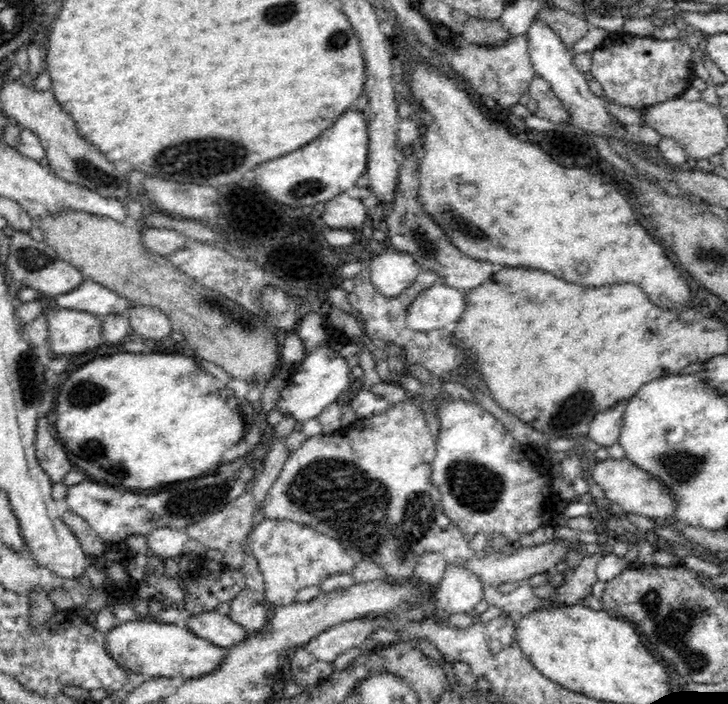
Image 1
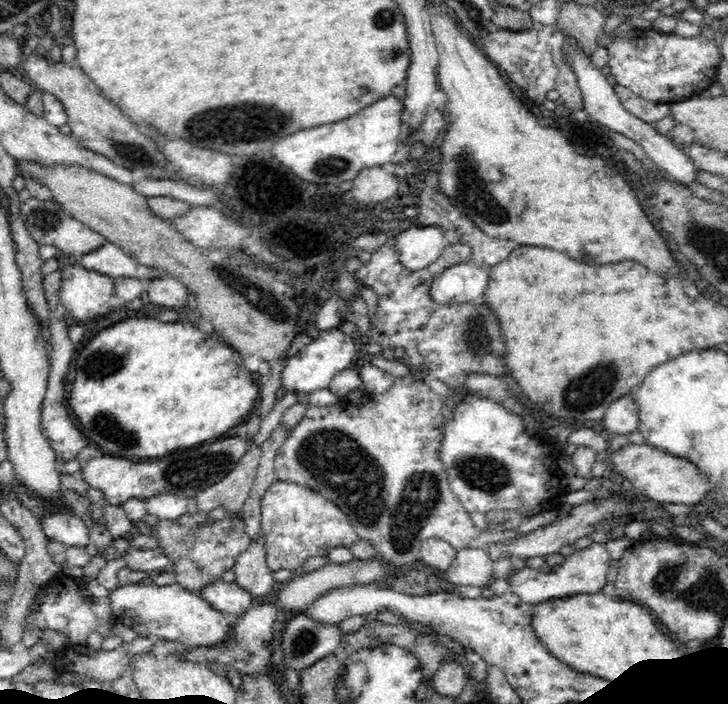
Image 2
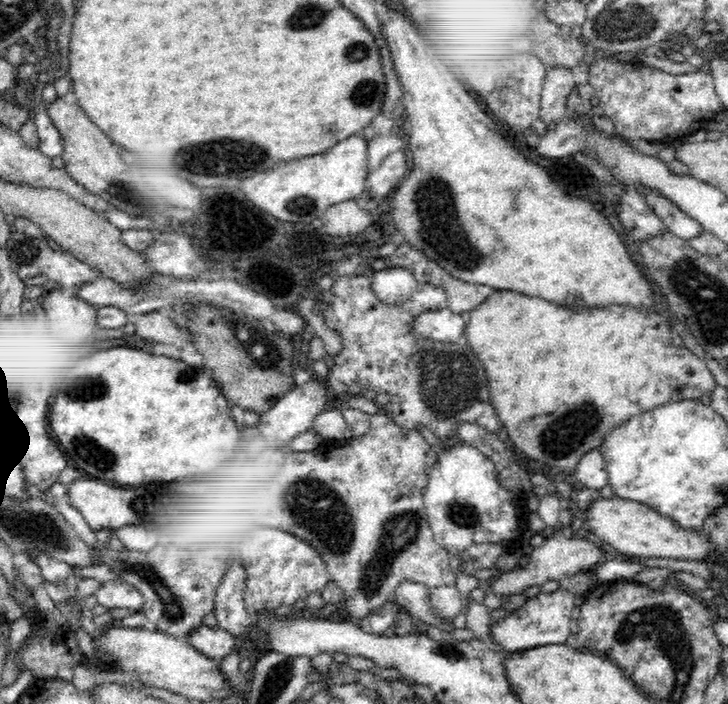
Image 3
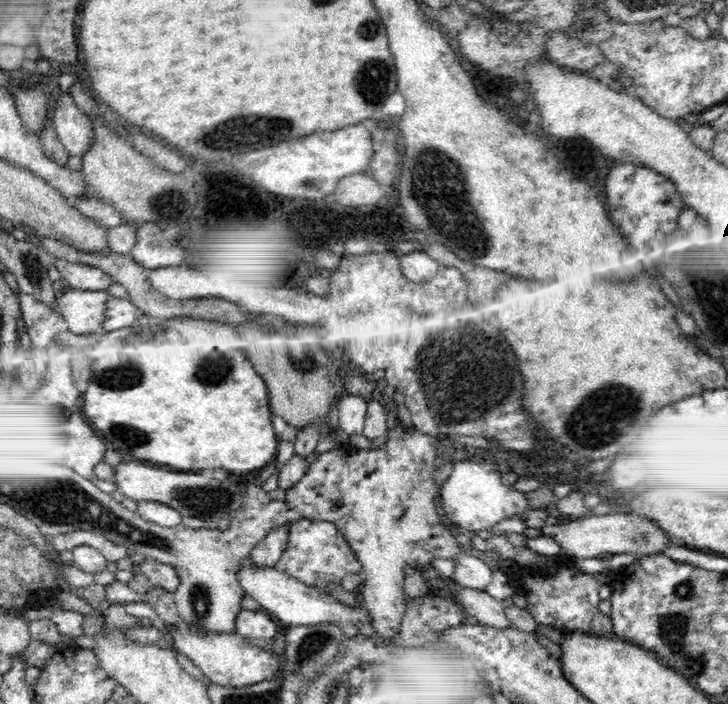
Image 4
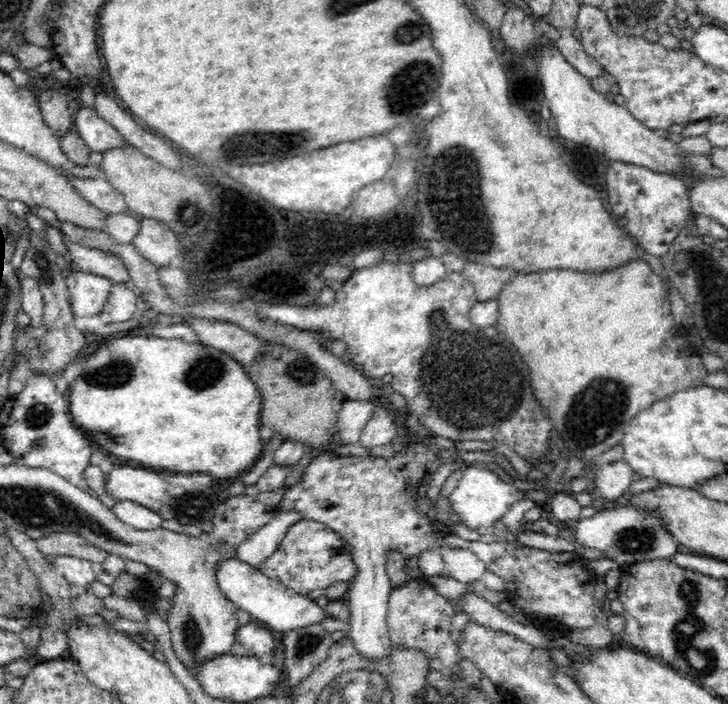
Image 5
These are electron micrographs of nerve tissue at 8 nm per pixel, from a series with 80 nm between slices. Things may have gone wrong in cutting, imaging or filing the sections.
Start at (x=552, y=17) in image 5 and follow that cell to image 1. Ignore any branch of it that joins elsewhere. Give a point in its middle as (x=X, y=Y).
(x=571, y=28)

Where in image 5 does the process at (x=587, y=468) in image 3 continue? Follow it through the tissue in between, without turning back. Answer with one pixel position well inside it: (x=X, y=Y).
(x=613, y=479)

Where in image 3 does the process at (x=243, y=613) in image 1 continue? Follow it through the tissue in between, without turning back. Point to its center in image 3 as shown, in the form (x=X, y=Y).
(x=231, y=616)

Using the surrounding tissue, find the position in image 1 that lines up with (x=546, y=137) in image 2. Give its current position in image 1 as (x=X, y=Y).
(x=523, y=147)

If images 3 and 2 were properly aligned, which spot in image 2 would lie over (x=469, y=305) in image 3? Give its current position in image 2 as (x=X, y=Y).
(x=495, y=260)

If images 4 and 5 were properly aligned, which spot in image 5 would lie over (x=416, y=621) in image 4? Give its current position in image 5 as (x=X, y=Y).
(x=399, y=619)

